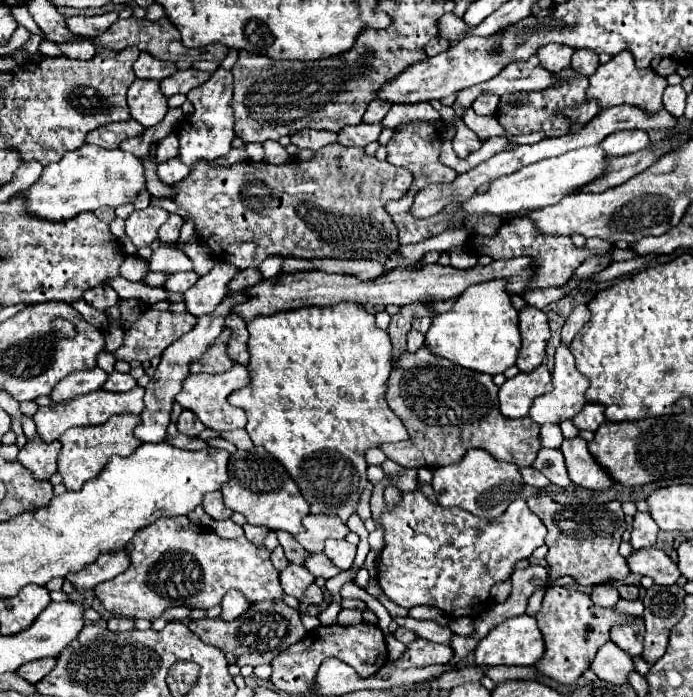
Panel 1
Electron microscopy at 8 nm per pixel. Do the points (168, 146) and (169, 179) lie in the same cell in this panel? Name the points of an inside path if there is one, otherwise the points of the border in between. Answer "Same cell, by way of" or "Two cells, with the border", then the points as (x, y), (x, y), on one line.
Two cells, with the border (157, 163), (169, 161), (172, 160), (174, 157), (178, 156)

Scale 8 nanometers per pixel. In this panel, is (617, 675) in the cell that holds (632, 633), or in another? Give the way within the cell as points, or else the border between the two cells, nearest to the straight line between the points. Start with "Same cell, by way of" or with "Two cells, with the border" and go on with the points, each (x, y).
Two cells, with the border (610, 640), (613, 641), (613, 644), (617, 645), (617, 648), (621, 649), (621, 652), (626, 652), (630, 657), (633, 658)

